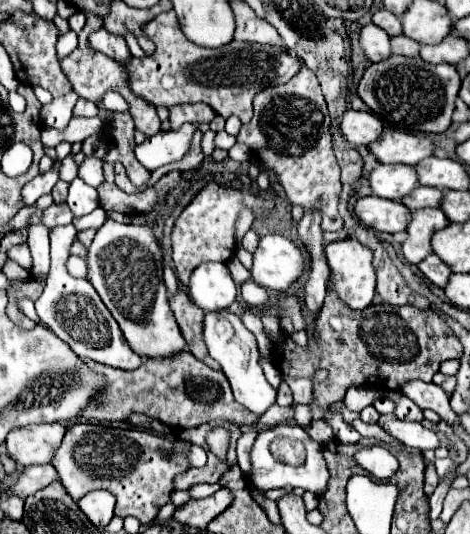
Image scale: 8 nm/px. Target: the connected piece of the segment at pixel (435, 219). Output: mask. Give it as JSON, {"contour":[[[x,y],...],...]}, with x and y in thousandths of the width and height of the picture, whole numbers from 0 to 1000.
{"contour":[[[891,391],[879,395],[879,410],[866,425],[866,451],[857,455],[857,478],[870,493],[896,493],[904,481],[921,474],[917,444],[926,433],[951,425],[955,414],[934,391]]]}

